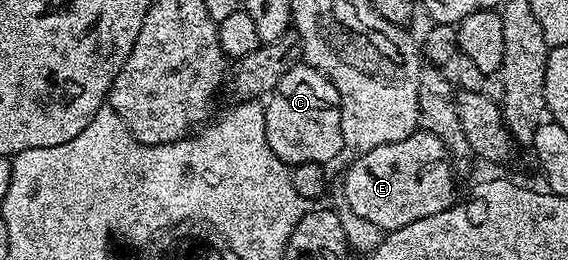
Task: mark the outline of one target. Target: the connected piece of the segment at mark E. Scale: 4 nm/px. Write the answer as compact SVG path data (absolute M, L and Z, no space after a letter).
M418 130L403 138L403 142L391 142L387 146L375 146L375 150L367 150L356 157L357 160L345 172L345 205L348 211L359 214L359 218L367 218L367 222L375 222L387 234L399 230L403 226L411 226L419 218L431 218L443 210L452 208L453 197L453 164L451 153L441 139L435 134Z

